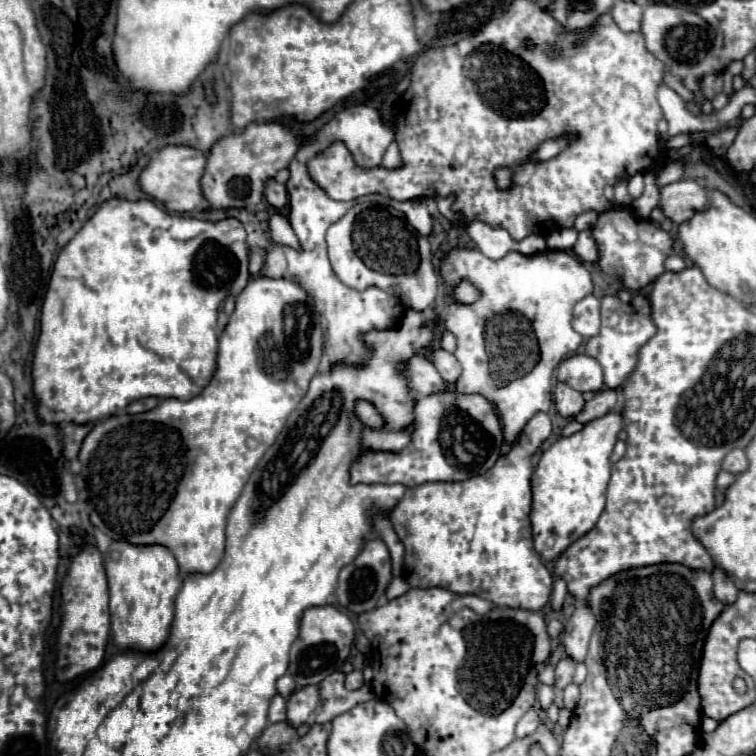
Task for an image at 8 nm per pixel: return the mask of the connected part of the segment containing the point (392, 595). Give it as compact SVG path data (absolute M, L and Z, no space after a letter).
M393 577L391 583L389 583L389 587L387 587L387 591L385 591L385 597L387 597L389 601L391 601L391 599L397 599L397 597L403 595L407 589L409 589L409 585L405 583L405 579Z

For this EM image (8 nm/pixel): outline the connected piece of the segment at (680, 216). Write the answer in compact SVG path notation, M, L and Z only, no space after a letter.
M681 179L659 189L659 209L675 225L691 219L695 211L707 209L707 195L703 183Z

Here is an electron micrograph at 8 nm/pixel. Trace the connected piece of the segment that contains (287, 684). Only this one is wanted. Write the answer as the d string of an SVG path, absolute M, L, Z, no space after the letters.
M283 675L277 679L277 691L283 695L283 697L289 697L289 693L295 689L295 681L291 679L291 675Z

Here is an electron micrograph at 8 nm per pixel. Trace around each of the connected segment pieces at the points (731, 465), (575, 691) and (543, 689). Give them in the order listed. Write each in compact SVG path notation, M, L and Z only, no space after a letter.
M733 449L733 451L725 457L725 461L723 461L721 467L723 467L725 471L733 473L733 475L745 471L745 469L747 469L747 455L745 455L745 451L743 451L743 449Z
M573 683L567 685L565 691L563 691L563 705L565 705L565 709L573 711L575 705L577 705L577 699L579 699L579 687L573 685Z
M537 685L537 701L539 701L539 707L545 711L553 703L553 687Z

